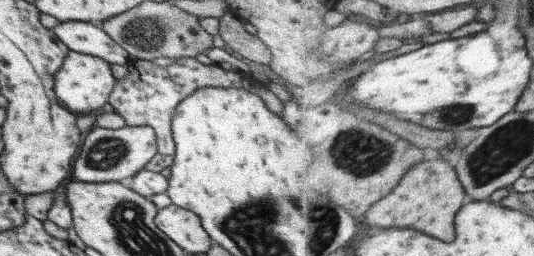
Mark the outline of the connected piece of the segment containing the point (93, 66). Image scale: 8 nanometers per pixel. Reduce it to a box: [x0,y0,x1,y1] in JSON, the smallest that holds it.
[53,51,115,115]

